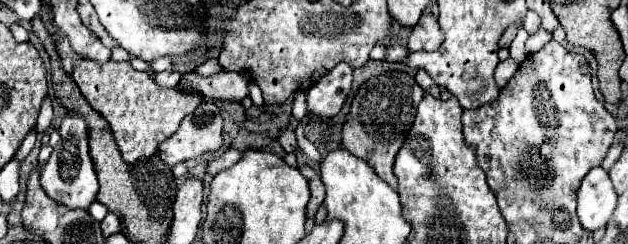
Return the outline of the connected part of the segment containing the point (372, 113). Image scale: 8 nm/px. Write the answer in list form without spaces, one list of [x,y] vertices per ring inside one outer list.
[[[405,72],[381,74],[361,86],[357,96],[353,98],[349,118],[343,126],[343,148],[367,160],[367,164],[375,170],[375,174],[379,174],[393,188],[397,188],[393,162],[407,138],[407,132],[411,130],[421,98],[423,90],[419,88],[413,76]]]

